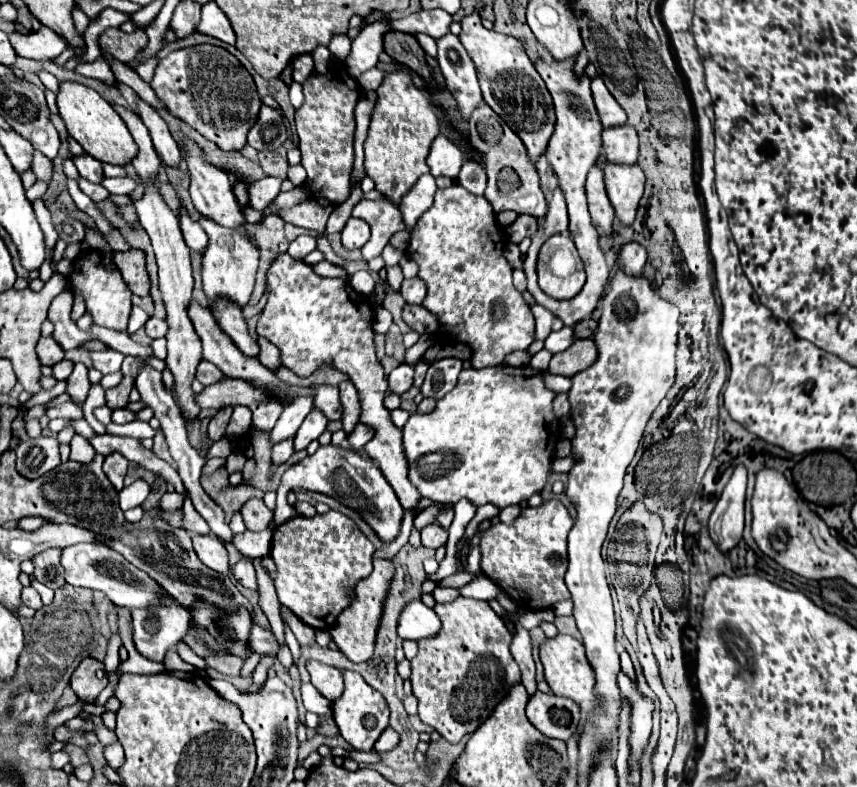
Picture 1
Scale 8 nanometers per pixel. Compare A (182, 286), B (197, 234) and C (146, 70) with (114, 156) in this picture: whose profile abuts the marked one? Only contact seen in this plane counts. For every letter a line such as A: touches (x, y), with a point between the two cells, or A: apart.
A: touches (128, 130)
B: apart
C: apart

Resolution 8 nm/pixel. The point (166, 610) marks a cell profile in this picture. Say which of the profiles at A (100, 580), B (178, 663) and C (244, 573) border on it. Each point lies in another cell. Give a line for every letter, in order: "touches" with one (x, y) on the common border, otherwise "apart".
A: touches (149, 607)
B: touches (166, 652)
C: apart

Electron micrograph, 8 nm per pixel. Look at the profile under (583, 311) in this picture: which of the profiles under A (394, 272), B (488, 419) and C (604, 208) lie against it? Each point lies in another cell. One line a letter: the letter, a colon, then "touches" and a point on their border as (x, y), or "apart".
A: apart
B: apart
C: touches (587, 201)

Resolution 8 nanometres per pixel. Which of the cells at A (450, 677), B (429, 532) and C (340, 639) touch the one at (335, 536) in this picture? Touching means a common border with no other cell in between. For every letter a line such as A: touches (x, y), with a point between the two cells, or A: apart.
A: apart
B: apart
C: touches (366, 576)

